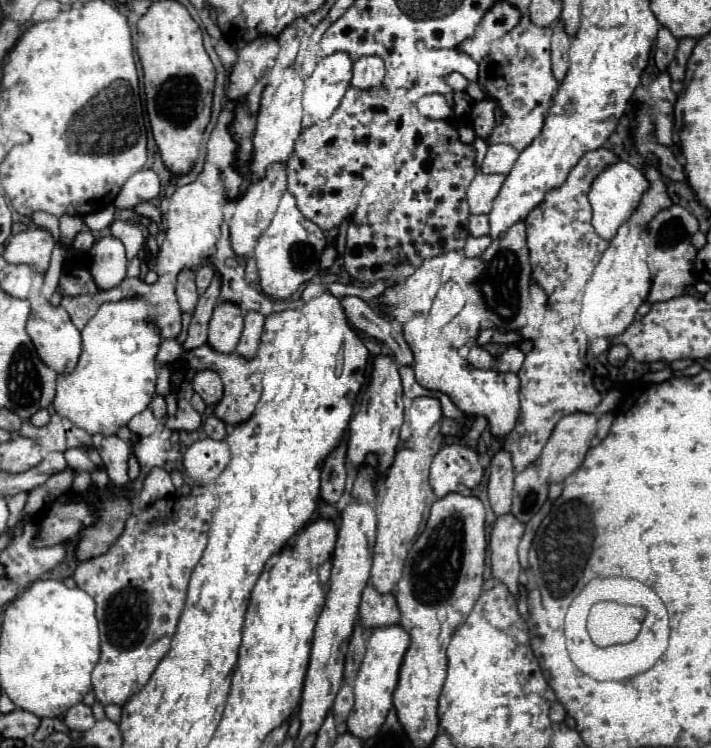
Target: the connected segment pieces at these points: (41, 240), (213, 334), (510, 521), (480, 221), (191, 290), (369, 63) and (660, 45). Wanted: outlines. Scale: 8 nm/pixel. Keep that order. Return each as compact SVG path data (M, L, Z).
M29 228L11 238L3 252L3 258L9 264L27 264L35 274L45 274L53 246L55 240L51 232L43 228Z
M221 302L209 322L209 346L221 354L235 352L239 336L243 332L241 308L231 302Z
M499 516L489 538L491 548L491 574L495 580L501 580L509 592L519 600L519 562L517 562L517 544L523 536L523 524L515 516Z
M471 216L469 218L469 234L471 236L485 236L485 234L489 234L487 216Z
M185 268L179 274L179 280L177 280L177 298L179 298L181 310L193 314L193 310L197 306L197 300L199 300L199 294L197 294L197 288L195 288L195 274L189 268Z
M363 56L353 64L353 88L377 88L383 84L385 76L385 66L379 56Z
M661 26L657 42L655 42L655 64L657 64L657 68L661 72L665 72L667 66L669 66L669 62L675 58L677 46L679 46L677 38L665 26Z

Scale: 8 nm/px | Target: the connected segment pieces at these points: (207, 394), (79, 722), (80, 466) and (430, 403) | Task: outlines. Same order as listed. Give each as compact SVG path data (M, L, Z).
M199 370L193 378L193 388L207 404L217 404L223 398L223 382L213 370Z
M75 704L73 708L67 710L63 722L65 722L65 726L67 726L70 731L85 732L95 724L95 718L93 718L89 706L85 706L85 704Z
M81 448L65 450L65 460L67 460L67 466L75 472L79 472L79 470L87 470L87 472L97 470L97 466L87 458L87 454L83 454Z
M413 398L411 406L405 410L405 422L411 428L411 434L415 438L423 438L427 436L427 432L433 428L433 424L437 424L443 418L441 412L441 402L437 398Z

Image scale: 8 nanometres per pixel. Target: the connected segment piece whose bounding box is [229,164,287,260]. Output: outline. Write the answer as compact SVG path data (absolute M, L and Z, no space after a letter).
M273 164L269 170L267 170L267 176L263 180L259 180L259 184L249 184L249 188L239 196L237 200L237 208L235 208L235 214L233 218L229 220L229 236L231 236L231 248L235 252L235 256L239 260L247 260L253 250L255 250L255 244L259 240L259 236L267 230L275 210L277 210L277 204L281 200L281 196L285 194L287 190L287 172L285 172L285 164Z

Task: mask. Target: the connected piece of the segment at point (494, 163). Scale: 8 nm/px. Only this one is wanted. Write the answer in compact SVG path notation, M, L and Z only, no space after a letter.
M493 144L487 148L485 160L481 164L481 172L485 174L509 174L517 160L519 152L509 144Z

